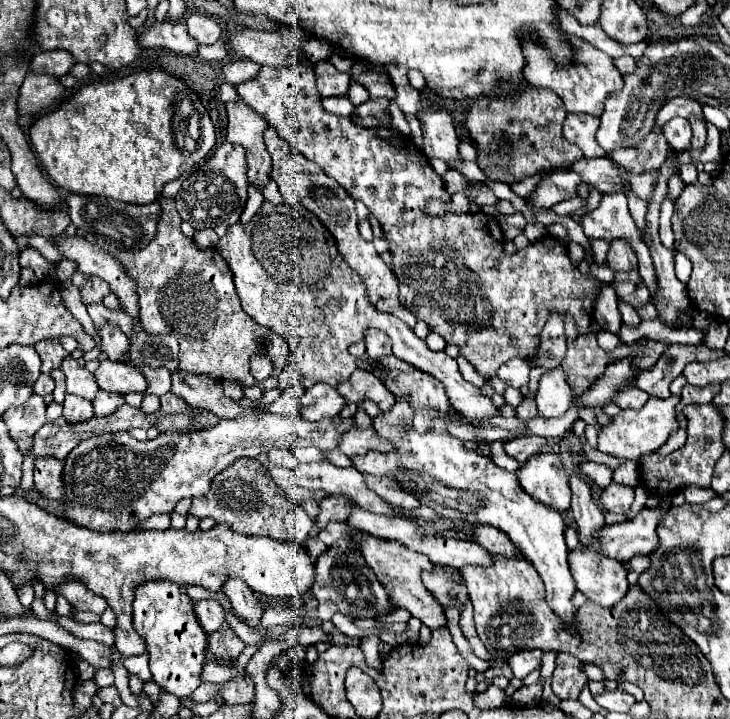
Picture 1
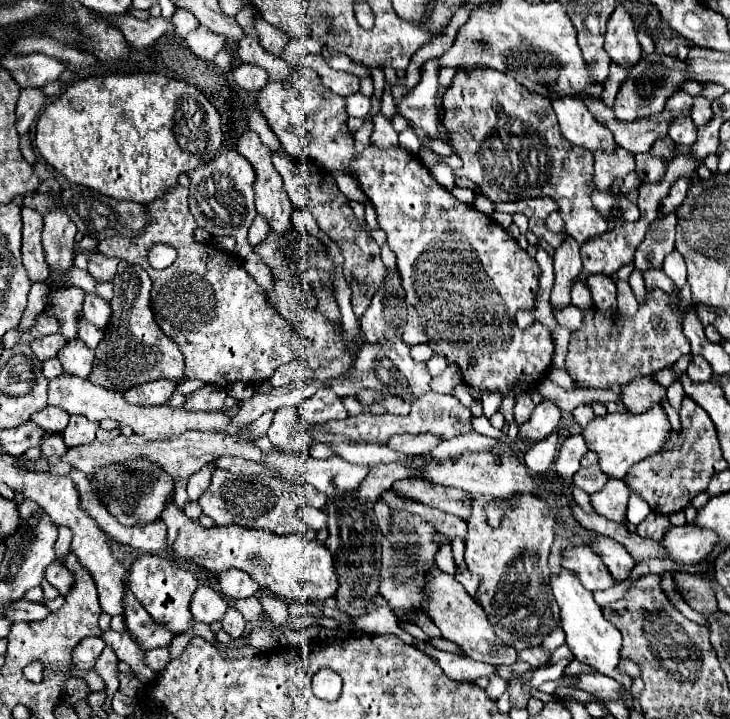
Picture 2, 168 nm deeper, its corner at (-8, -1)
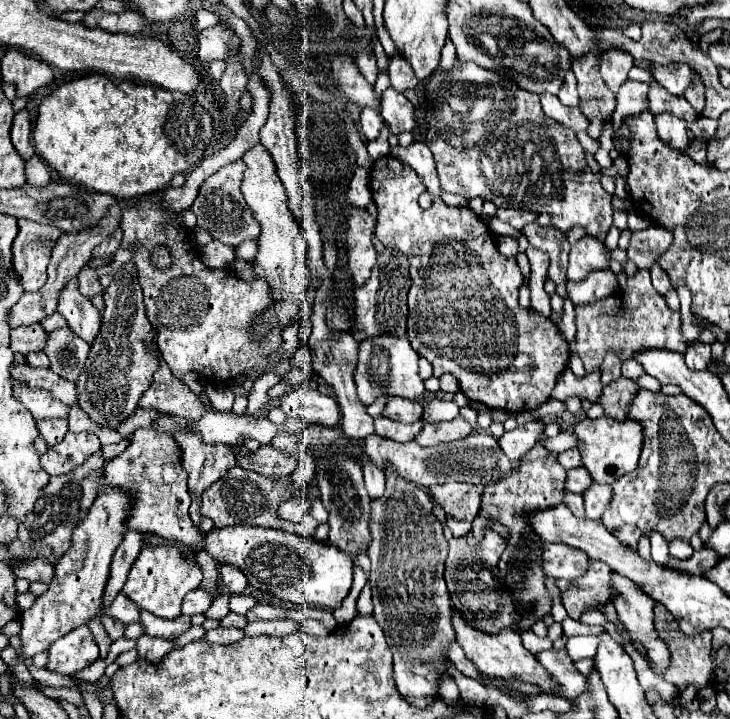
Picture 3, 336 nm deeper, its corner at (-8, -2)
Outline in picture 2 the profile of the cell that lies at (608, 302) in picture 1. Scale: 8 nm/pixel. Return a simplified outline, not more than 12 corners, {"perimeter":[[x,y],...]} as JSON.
{"perimeter":[[588,275],[594,305],[616,313],[616,285],[608,275]]}

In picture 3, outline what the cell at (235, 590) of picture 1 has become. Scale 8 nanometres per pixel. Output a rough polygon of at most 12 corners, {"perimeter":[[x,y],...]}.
{"perimeter":[[222,566],[220,580],[226,592],[242,594],[246,576],[236,566]]}

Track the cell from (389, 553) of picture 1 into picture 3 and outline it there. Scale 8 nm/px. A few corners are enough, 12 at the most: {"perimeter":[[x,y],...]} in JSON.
{"perimeter":[[456,608],[456,642],[480,672],[554,692],[518,632],[474,628]]}

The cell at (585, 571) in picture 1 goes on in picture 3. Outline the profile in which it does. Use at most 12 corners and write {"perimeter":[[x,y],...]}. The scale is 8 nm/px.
{"perimeter":[[546,544],[544,572],[578,580],[590,566],[586,552]]}

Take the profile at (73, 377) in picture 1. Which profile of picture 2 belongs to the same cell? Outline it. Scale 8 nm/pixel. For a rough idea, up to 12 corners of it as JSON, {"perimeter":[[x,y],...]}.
{"perimeter":[[68,339],[58,355],[64,371],[88,379],[94,351]]}

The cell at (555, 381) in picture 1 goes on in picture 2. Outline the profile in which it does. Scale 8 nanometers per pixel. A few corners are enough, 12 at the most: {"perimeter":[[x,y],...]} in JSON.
{"perimeter":[[544,399],[520,425],[518,439],[536,443],[560,425],[562,413]]}

